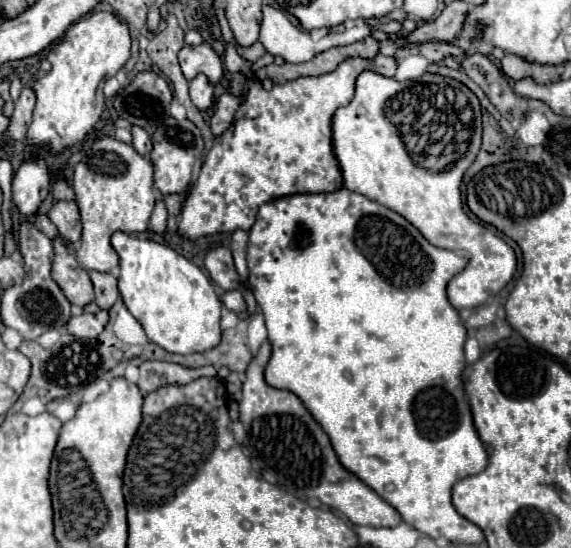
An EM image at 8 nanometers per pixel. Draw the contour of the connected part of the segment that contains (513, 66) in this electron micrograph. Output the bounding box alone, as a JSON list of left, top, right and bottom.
[502,53,546,83]

